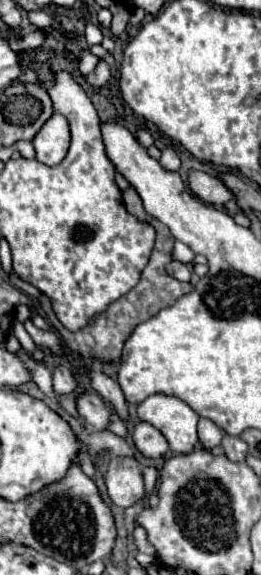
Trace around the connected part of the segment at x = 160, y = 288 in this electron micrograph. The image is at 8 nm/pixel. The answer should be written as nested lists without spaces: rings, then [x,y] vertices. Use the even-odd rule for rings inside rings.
[[[128,188],[128,190],[124,192],[124,204],[126,204],[126,210],[128,210],[130,214],[134,214],[138,220],[150,222],[150,224],[156,228],[156,246],[154,246],[154,250],[152,250],[152,256],[150,256],[148,266],[142,270],[142,278],[140,278],[140,282],[138,282],[138,288],[130,290],[130,292],[128,292],[126,296],[122,296],[120,300],[112,302],[104,312],[100,312],[100,316],[96,316],[96,318],[92,320],[92,324],[88,324],[86,328],[80,328],[80,332],[68,332],[58,320],[54,320],[54,312],[52,312],[52,308],[50,308],[50,300],[48,300],[44,294],[38,298],[40,306],[42,306],[44,312],[48,314],[50,324],[60,332],[60,336],[62,336],[64,342],[70,346],[70,350],[80,352],[82,356],[96,356],[96,358],[100,358],[100,360],[104,360],[104,362],[108,362],[108,360],[114,360],[114,362],[116,362],[116,360],[120,358],[120,354],[122,354],[122,344],[126,342],[126,338],[130,336],[130,332],[132,332],[140,322],[152,318],[154,314],[158,314],[158,310],[166,308],[166,306],[172,306],[180,296],[184,296],[184,294],[188,294],[188,292],[192,290],[192,284],[190,284],[190,282],[178,282],[178,280],[174,280],[172,276],[166,274],[166,268],[164,268],[164,266],[172,260],[172,246],[174,246],[174,236],[170,234],[168,226],[164,226],[164,224],[162,224],[160,220],[156,220],[154,216],[148,216],[148,214],[146,214],[146,210],[144,210],[144,206],[142,206],[142,200],[140,200],[140,196],[136,194],[134,188]]]

